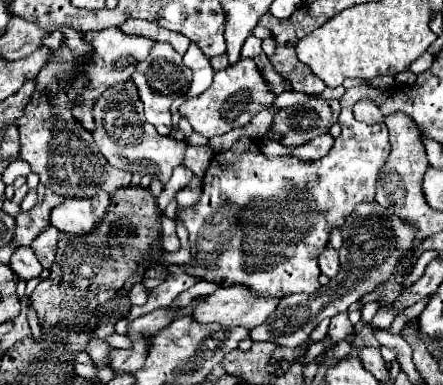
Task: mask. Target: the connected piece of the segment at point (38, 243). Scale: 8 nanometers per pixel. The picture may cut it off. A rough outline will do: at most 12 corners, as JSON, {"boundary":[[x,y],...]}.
{"boundary":[[50,225],[32,241],[38,261],[50,269],[60,231]]}

